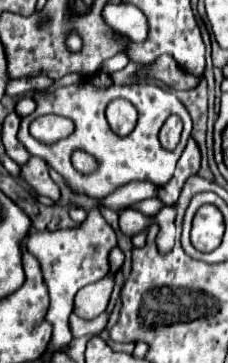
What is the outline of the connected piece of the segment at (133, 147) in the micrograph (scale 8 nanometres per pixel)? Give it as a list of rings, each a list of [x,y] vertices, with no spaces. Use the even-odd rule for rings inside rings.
[[[82,81],[78,85],[60,87],[56,93],[50,93],[50,95],[44,95],[44,93],[36,91],[34,99],[36,99],[38,107],[32,115],[22,119],[20,131],[18,131],[18,141],[26,147],[26,151],[30,155],[44,159],[52,169],[56,169],[76,193],[86,193],[92,199],[102,199],[102,197],[110,195],[114,189],[118,189],[120,185],[130,183],[130,181],[150,181],[156,187],[166,185],[172,179],[174,167],[176,167],[176,163],[178,163],[178,159],[180,159],[180,155],[186,147],[190,131],[192,131],[192,119],[190,119],[186,107],[178,101],[178,97],[172,91],[166,91],[158,85],[112,85],[108,89],[96,89],[88,81]],[[116,97],[128,99],[136,107],[136,111],[140,111],[138,113],[138,125],[128,137],[118,137],[116,133],[112,133],[112,129],[110,129],[110,125],[104,117],[106,105]],[[40,115],[68,117],[68,119],[74,121],[76,129],[70,137],[62,139],[60,143],[44,145],[44,143],[36,141],[28,131],[30,123]],[[170,115],[180,115],[180,119],[186,119],[182,139],[180,139],[178,147],[174,151],[166,151],[158,141],[158,131]],[[74,149],[84,149],[90,155],[94,155],[98,159],[100,167],[90,175],[78,173],[70,163],[70,155],[72,155]]]

